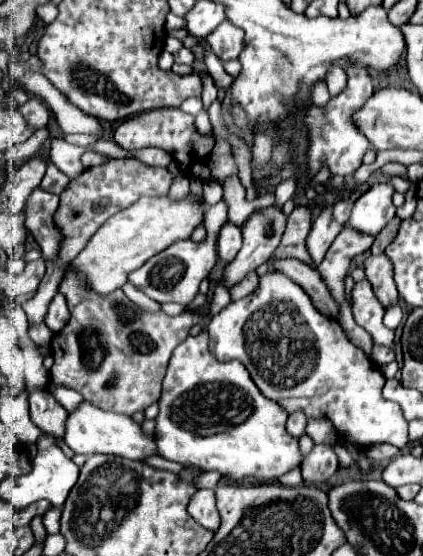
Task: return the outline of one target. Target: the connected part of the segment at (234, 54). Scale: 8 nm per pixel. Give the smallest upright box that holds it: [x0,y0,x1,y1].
[206,21,244,61]

